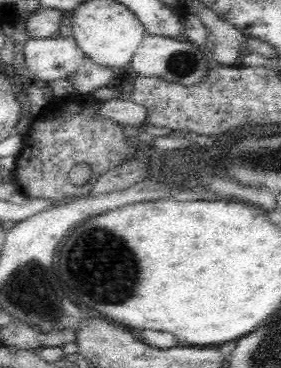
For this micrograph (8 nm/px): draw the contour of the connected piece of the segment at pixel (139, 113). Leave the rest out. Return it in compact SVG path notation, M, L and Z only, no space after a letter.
M128 97L100 101L98 114L121 125L129 124L139 129L149 125L146 122L147 109L131 102Z

